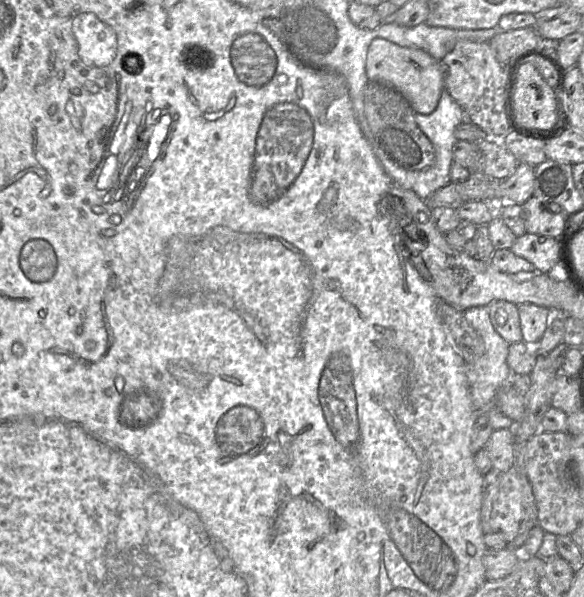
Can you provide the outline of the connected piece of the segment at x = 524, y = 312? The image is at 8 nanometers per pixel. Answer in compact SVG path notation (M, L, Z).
M532 303L518 305L523 341L527 345L536 345L543 336L552 312L543 306Z

